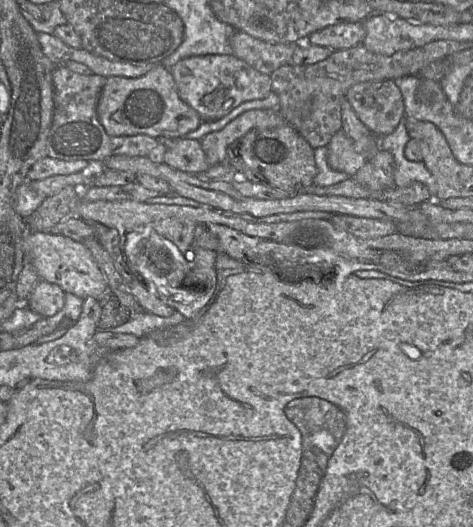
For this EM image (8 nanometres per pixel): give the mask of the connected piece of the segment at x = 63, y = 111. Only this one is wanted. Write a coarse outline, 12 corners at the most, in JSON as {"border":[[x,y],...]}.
{"border":[[57,64],[47,156],[148,156],[158,139],[110,136],[97,115],[105,77]]}

